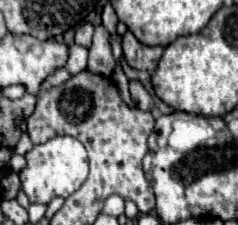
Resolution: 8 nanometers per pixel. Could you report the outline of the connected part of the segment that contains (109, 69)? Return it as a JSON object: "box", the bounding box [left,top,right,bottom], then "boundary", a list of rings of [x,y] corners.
{"box":[88,24,114,76],"boundary":[[[102,24],[96,26],[96,32],[94,32],[94,42],[88,58],[88,72],[100,74],[100,76],[110,76],[114,72],[114,58],[110,52],[110,34]]]}

